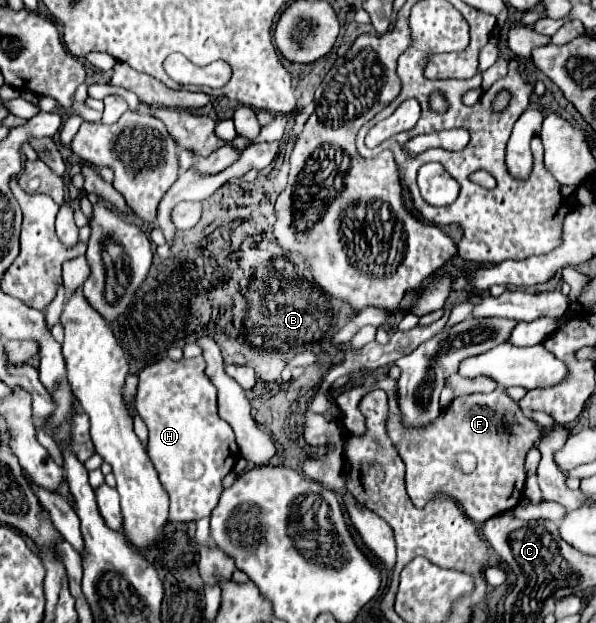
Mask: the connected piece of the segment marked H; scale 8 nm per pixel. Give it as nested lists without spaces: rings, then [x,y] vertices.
[[[167,357],[145,367],[139,373],[139,393],[135,399],[135,407],[139,417],[145,421],[149,429],[147,453],[159,473],[161,485],[165,487],[171,499],[169,521],[189,523],[201,517],[209,517],[223,491],[223,485],[221,485],[223,477],[237,463],[239,447],[235,443],[233,429],[217,413],[217,389],[205,375],[205,361],[201,357],[195,357],[195,359],[183,357],[181,361],[171,361]]]

